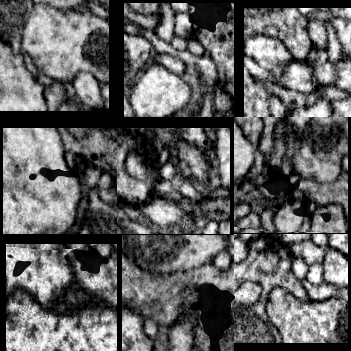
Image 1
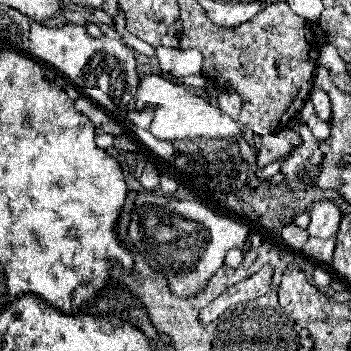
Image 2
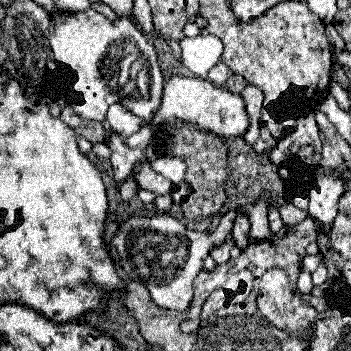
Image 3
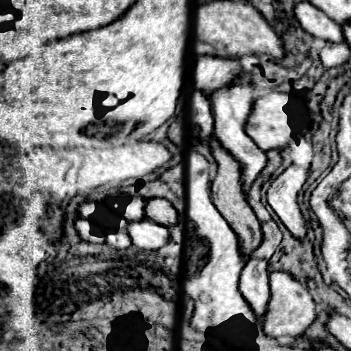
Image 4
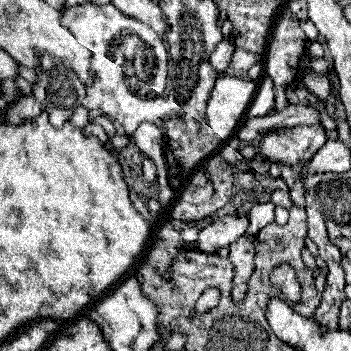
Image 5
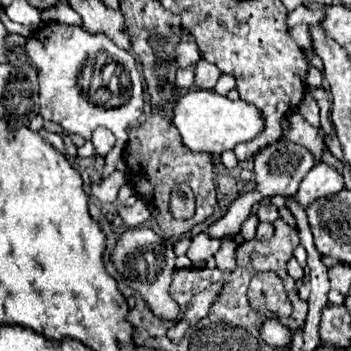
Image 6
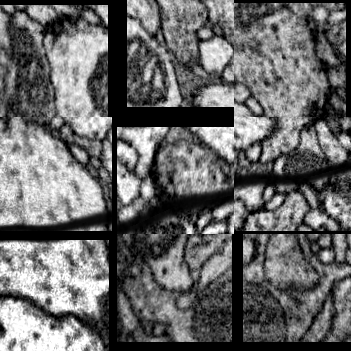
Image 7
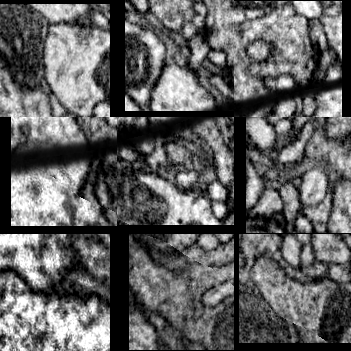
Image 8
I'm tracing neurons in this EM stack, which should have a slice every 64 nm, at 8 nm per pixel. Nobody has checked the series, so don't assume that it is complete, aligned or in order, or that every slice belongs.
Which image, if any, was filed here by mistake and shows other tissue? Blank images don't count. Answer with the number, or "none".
4

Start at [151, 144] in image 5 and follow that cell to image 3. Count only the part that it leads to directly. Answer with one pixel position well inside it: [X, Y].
[122, 122]

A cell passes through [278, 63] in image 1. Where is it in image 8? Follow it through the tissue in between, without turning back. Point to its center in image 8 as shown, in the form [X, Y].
[258, 50]

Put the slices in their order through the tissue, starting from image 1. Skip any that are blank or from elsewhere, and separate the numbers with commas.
1, 8, 2, 3, 7, 6, 5

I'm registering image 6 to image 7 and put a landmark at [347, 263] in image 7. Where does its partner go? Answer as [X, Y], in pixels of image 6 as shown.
[325, 301]

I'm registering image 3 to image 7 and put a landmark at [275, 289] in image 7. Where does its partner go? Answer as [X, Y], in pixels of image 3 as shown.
[268, 318]

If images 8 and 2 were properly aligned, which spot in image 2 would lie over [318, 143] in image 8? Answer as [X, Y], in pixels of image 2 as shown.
[322, 187]

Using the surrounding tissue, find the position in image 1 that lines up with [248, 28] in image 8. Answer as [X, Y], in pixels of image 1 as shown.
[252, 24]

